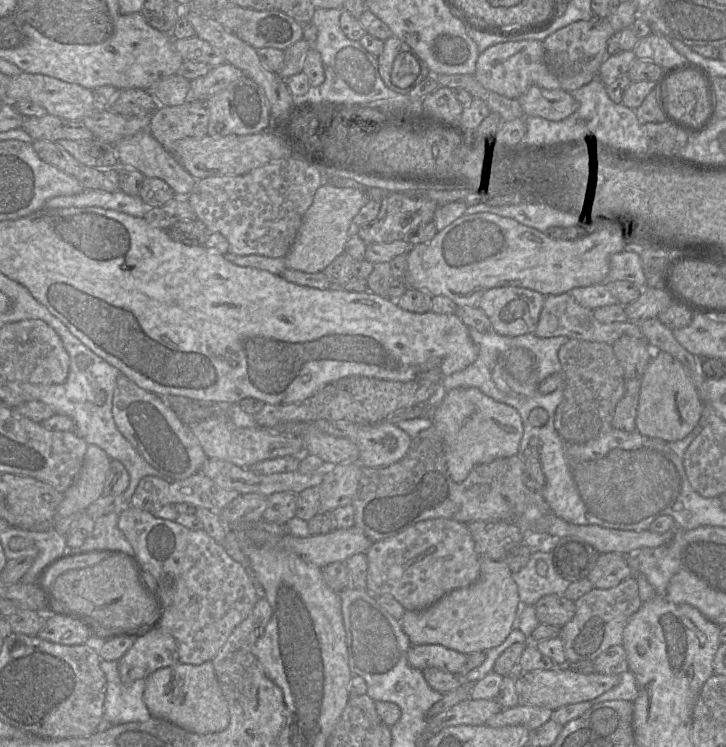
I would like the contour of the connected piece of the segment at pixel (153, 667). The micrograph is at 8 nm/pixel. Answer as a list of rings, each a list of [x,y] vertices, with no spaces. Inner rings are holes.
[[[155,627],[135,639],[132,647],[118,660],[120,679],[124,683],[146,679],[154,671],[179,663],[174,637]]]

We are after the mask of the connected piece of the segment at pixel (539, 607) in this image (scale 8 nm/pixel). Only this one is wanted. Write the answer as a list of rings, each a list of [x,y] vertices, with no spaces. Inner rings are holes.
[[[554,594],[543,596],[534,607],[540,624],[554,625],[560,628],[575,614],[575,603],[572,600]]]

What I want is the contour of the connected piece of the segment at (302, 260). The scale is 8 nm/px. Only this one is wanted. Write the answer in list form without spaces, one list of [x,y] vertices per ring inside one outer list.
[[[331,184],[320,186],[302,218],[293,245],[284,257],[285,267],[305,273],[322,272],[335,258],[344,253],[349,239],[349,227],[368,201],[365,190],[338,188]]]

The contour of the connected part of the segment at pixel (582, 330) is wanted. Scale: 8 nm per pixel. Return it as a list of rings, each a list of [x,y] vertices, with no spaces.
[[[569,293],[545,297],[533,334],[540,338],[566,336],[569,339],[604,342],[610,345],[622,336],[631,336],[637,339],[644,338],[639,324],[630,321],[601,323],[594,317],[593,310],[581,306]]]

